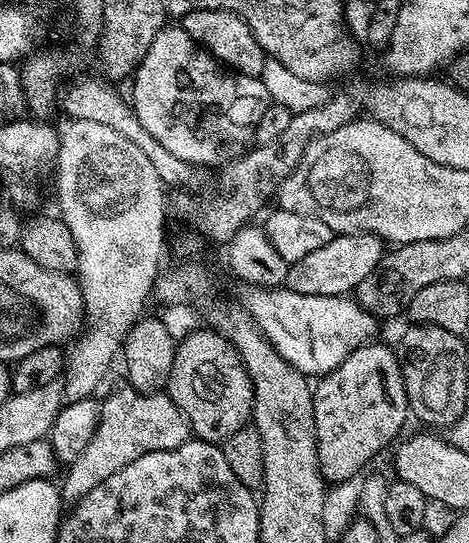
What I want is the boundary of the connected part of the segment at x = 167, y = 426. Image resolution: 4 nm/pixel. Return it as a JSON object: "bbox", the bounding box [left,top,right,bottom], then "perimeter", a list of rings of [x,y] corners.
{"bbox":[61,387,189,499],"perimeter":[[[124,387],[115,389],[102,399],[99,420],[95,433],[89,439],[82,455],[70,466],[61,489],[71,499],[85,496],[109,475],[121,471],[141,455],[153,451],[169,451],[181,447],[189,440],[189,426],[183,412],[172,403],[166,392],[140,393],[136,389]]]}

